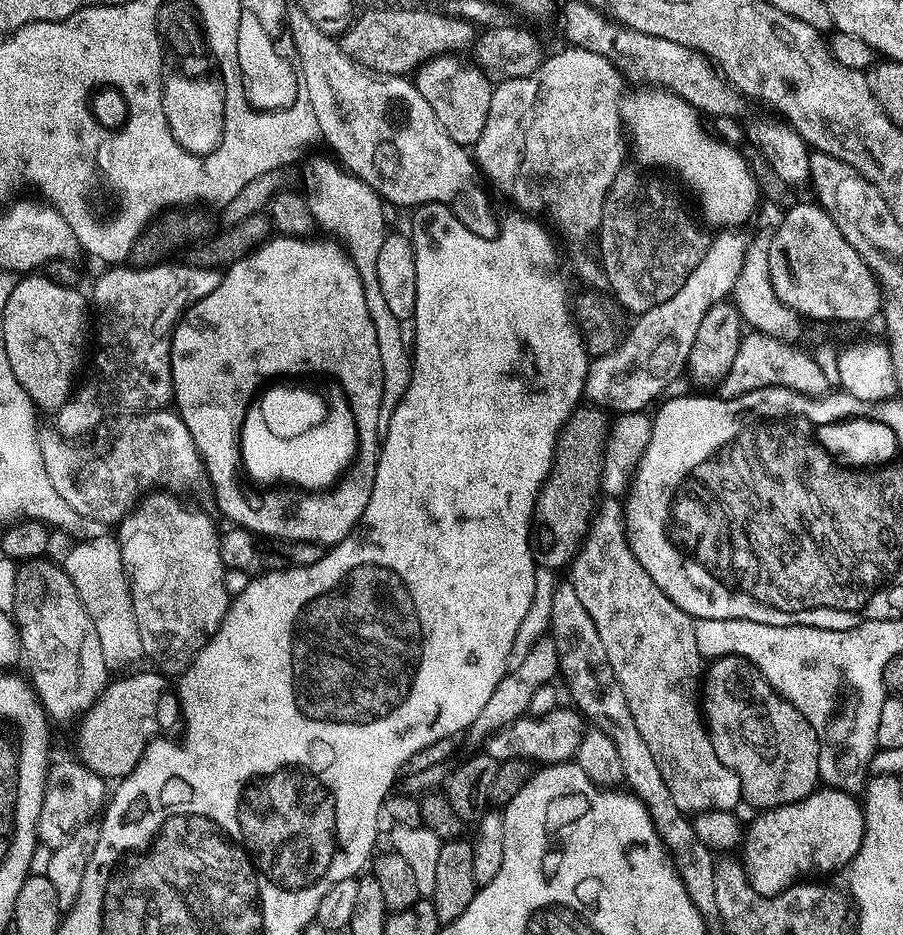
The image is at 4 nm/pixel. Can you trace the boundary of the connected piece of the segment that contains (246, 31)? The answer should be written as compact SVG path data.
M241 11L238 18L238 42L236 43L236 61L240 71L240 81L244 87L244 96L253 108L261 112L278 112L288 108L302 96L302 81L298 68L276 49L273 33L262 30L262 22L254 14Z

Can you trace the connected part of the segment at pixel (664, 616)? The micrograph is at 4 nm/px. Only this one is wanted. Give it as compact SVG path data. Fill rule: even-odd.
M606 498L600 502L584 545L572 557L571 572L570 587L578 594L582 606L586 606L586 614L590 614L594 620L598 638L602 638L602 646L606 646L606 658L628 703L634 726L654 756L654 762L662 772L662 782L666 782L678 810L685 814L733 811L737 807L735 804L739 805L742 800L740 783L731 770L718 762L718 754L714 754L714 746L708 737L706 721L698 703L702 692L702 657L694 638L693 617L674 606L674 602L670 602L670 598L658 590L658 582L654 582L654 578L642 570L642 562L634 558L624 525L624 506L619 499Z

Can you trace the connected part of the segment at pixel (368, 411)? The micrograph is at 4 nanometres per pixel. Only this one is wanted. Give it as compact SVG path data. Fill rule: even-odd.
M276 234L276 235L273 235L273 236L272 236L272 237L271 237L271 238L269 238L269 239L267 239L267 240L265 240L265 241L264 241L264 243L263 243L263 244L261 244L261 245L260 245L260 247L259 247L259 248L255 248L255 249L254 249L254 251L253 251L253 252L251 252L251 253L250 253L250 255L248 255L248 256L243 256L243 258L242 258L242 259L240 259L240 260L239 260L239 261L238 261L238 262L234 262L234 263L233 263L233 264L230 264L230 265L228 265L228 267L227 267L227 269L226 269L226 271L225 271L225 272L224 272L224 273L223 273L223 275L221 275L221 278L220 278L220 284L219 284L219 285L218 285L218 287L217 287L217 288L216 288L216 289L215 289L215 290L213 290L213 291L212 291L212 292L211 292L211 293L210 293L210 294L206 294L206 298L202 298L202 299L201 299L201 300L200 300L200 301L198 301L198 302L197 302L197 304L192 304L192 305L190 305L190 307L188 307L188 311L187 311L187 312L185 312L185 313L184 313L184 316L183 316L183 318L182 318L182 319L181 319L181 320L180 320L180 322L179 322L179 324L177 324L177 326L176 326L176 329L174 329L174 330L173 330L173 332L172 332L172 395L173 395L173 397L174 397L174 408L175 408L175 411L176 411L176 412L177 412L177 413L178 413L178 415L179 415L179 416L180 416L180 417L181 417L181 418L182 418L182 422L183 422L183 423L184 423L184 425L185 425L185 426L186 426L186 430L190 430L190 438L192 438L192 439L193 439L193 440L194 440L194 446L195 446L195 447L196 447L196 449L197 449L197 450L198 450L198 454L199 454L199 455L200 455L200 456L201 456L201 459L202 459L202 460L203 460L203 461L204 461L204 470L205 470L205 473L206 473L206 480L207 480L207 483L208 483L208 484L209 484L209 485L210 485L210 484L211 484L211 483L212 483L212 488L213 488L213 490L214 490L214 491L216 491L216 508L217 508L217 510L218 510L218 511L220 511L220 512L221 512L221 514L222 514L222 515L224 515L224 516L225 516L225 518L226 518L226 519L228 519L228 520L232 520L232 521L228 521L228 522L231 522L231 523L232 523L232 524L233 524L233 525L236 525L236 526L239 526L239 527L242 527L242 528L246 528L246 529L248 529L248 531L249 531L249 532L255 532L255 533L256 533L256 535L257 535L257 536L259 536L259 537L261 537L261 538L272 538L272 537L268 537L268 536L277 536L277 538L278 538L278 539L280 539L280 540L284 540L284 541L280 541L280 542L295 542L295 543L297 543L297 544L319 544L319 545L321 545L321 546L331 546L331 545L333 545L333 544L337 544L337 543L338 543L338 542L342 542L342 541L343 541L343 540L344 540L344 539L345 539L345 538L347 538L347 536L348 536L348 535L350 535L350 534L351 534L351 532L353 532L353 531L354 531L354 530L355 530L355 529L356 529L356 524L357 524L357 523L358 523L358 522L359 522L359 520L360 520L360 519L361 519L361 518L362 518L362 514L363 514L363 513L364 513L364 511L365 511L365 510L366 510L366 502L370 502L370 494L371 494L371 493L372 493L372 491L373 491L373 490L374 490L374 474L375 474L375 473L376 473L376 467L377 467L377 466L378 466L378 456L379 456L379 454L380 454L380 446L381 446L381 443L382 443L382 441L380 441L380 439L379 439L379 438L378 438L378 433L377 433L377 421L378 421L378 418L379 418L379 417L380 417L380 416L383 416L383 415L385 415L385 411L384 411L384 383L383 383L383 382L382 382L382 354L378 354L378 334L374 334L374 322L370 322L370 310L366 310L366 294L365 294L365 293L364 293L364 291L363 291L363 290L362 290L362 278L358 278L358 270L357 270L357 269L356 269L356 267L355 267L355 266L354 266L354 262L353 262L353 261L352 261L352 260L351 260L351 259L350 259L350 258L349 258L349 257L348 257L348 253L347 253L347 252L345 252L345 251L344 251L344 249L343 249L343 247L341 247L341 245L340 245L340 244L339 244L339 243L337 243L337 241L336 241L336 240L335 240L335 239L332 239L332 238L329 238L329 240L308 240L308 239L312 239L312 238L305 238L305 237L304 237L304 236L282 236L282 235L279 235L279 234ZM296 364L305 364L305 366L306 366L306 367L308 367L308 368L313 368L313 370L314 370L314 371L316 371L316 372L329 372L329 374L330 374L330 375L332 375L332 376L333 376L333 378L334 378L334 379L336 379L336 381L335 381L335 383L336 383L336 384L337 384L337 385L338 385L338 386L339 386L339 388L341 388L341 390L342 390L342 391L343 391L343 392L344 392L344 397L345 397L345 398L347 398L347 399L348 399L348 404L349 404L349 406L350 406L350 407L352 407L352 417L353 417L353 418L354 418L354 422L355 422L355 423L356 423L356 455L355 455L355 457L354 457L354 459L353 459L353 461L352 461L352 463L351 463L351 465L350 465L350 467L349 467L349 469L348 469L348 471L347 471L347 472L345 472L345 473L344 473L344 475L343 475L343 476L341 476L341 477L340 477L340 479L339 479L339 481L338 481L338 483L337 483L337 484L336 484L336 485L335 485L335 487L333 487L333 488L332 488L332 489L331 489L331 490L316 490L316 491L313 491L313 492L312 492L312 493L311 493L311 494L309 494L309 493L308 493L308 492L307 492L307 491L304 491L304 490L300 490L300 491L297 491L297 492L296 492L296 493L295 493L295 494L292 494L292 495L296 495L296 496L292 496L292 497L290 497L290 498L289 498L289 500L288 500L288 504L260 504L260 505L258 505L258 506L257 506L257 508L255 508L255 506L254 506L254 505L252 505L252 504L248 504L248 503L249 503L249 501L248 501L248 500L247 500L247 499L243 499L243 500L237 500L237 491L236 491L236 489L235 489L235 487L233 487L233 485L231 485L231 483L232 483L232 480L233 480L233 478L235 478L235 477L236 477L236 476L238 476L238 469L239 469L239 468L240 468L240 467L241 467L241 464L242 464L242 461L241 461L241 458L240 458L240 429L241 429L241 428L243 428L243 426L244 426L244 415L246 415L246 414L247 414L247 412L248 412L248 408L249 408L249 407L250 407L250 405L251 405L251 404L252 404L252 402L253 402L253 399L254 399L254 397L255 397L255 396L256 396L256 395L257 395L257 393L259 393L259 392L260 392L260 391L261 391L261 388L262 388L262 385L263 385L263 384L264 384L264 383L265 383L265 382L268 382L268 381L271 381L271 380L272 380L272 379L273 379L273 378L288 378L288 377L291 377L291 376L288 376L288 375L290 375L290 374L291 374L291 372L292 372L292 371L294 371L294 370L295 370L295 368L296 368Z

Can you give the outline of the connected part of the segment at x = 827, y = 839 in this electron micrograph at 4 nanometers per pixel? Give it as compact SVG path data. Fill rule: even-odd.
M820 786L798 802L761 811L757 816L760 817L752 825L749 823L746 828L742 845L742 863L754 890L763 896L776 896L785 892L797 883L798 878L807 877L804 875L811 868L816 872L832 872L835 868L844 870L862 846L864 810L861 801L853 793L842 788Z

